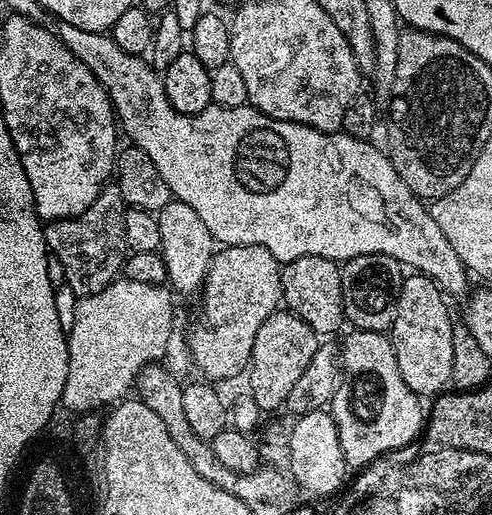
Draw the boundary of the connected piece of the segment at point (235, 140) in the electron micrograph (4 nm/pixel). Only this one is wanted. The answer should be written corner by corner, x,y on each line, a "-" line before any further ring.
54,17
48,18
45,25
71,50
73,57
77,57
95,74
97,81
101,81
101,85
107,90
107,95
111,98
111,104
115,106
115,117
122,134
124,131
131,138
128,140
134,146
140,147
145,153
149,153
149,161
153,161
153,165
157,165
157,173
161,173
161,177
165,177
165,185
169,185
172,196
181,200
185,205
189,205
189,209
193,209
193,213
197,213
197,217
201,217
201,222
204,223
205,229
209,229
211,238
215,240
216,244
223,247
261,245
265,249
269,249
269,253
273,253
273,257
280,265
297,261
297,257
325,257
336,261
346,261
362,255
388,255
396,259
404,268
432,279
444,296
452,297
451,295
463,294
466,296
468,294
469,272
467,266
463,264
461,257
457,257
457,252
453,249
453,245
449,245
445,233
441,233
441,225
437,225
437,221
431,216
428,204
415,196
409,189
409,185
405,185
405,181
401,181
397,169
393,169
390,155
387,154
386,150
379,148
378,151
373,145
374,142
345,135
342,130
318,131
307,124
275,120
250,105
246,107
216,107
212,105
201,109
201,113
196,115
177,113
177,109
173,109
173,105
169,105
169,97
165,97
160,72
156,71
146,58
125,53
125,49
121,49
121,45
117,45
117,41
113,41
110,34
107,33
77,29
68,23
60,23

